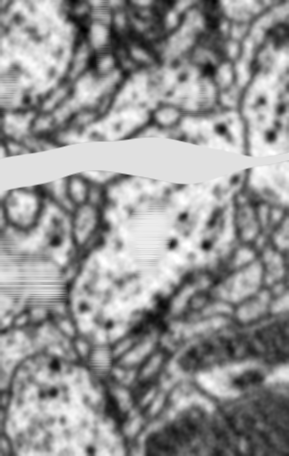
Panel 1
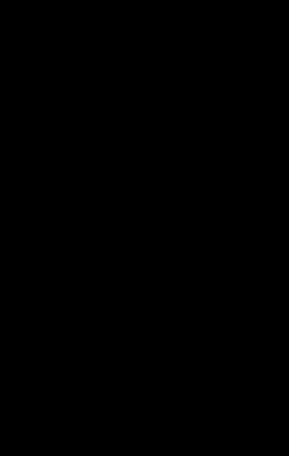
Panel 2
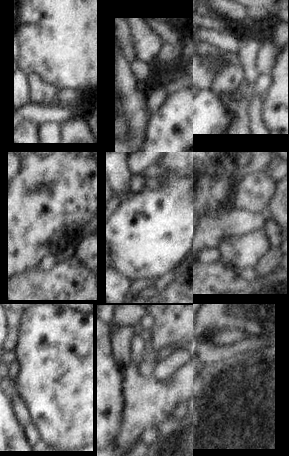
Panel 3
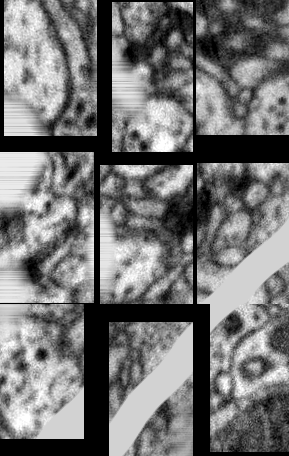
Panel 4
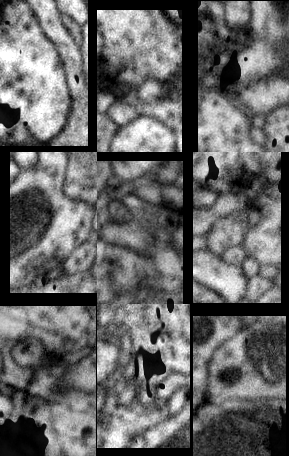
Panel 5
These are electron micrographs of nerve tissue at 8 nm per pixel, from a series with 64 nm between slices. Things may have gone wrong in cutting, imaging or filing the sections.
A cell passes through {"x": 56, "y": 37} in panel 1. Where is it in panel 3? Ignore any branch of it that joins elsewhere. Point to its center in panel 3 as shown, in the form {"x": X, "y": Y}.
{"x": 63, "y": 24}

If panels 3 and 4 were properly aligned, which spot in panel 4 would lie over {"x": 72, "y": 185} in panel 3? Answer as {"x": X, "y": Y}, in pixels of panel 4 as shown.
{"x": 40, "y": 214}

